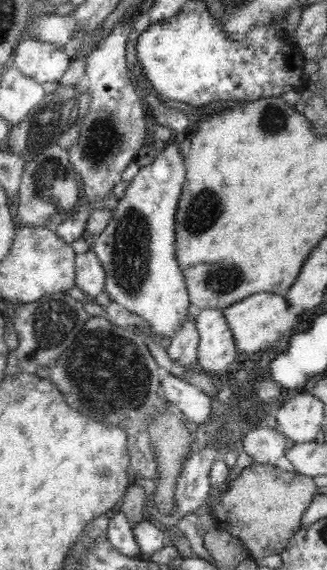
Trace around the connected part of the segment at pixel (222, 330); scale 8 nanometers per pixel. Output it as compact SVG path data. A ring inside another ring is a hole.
M201 309L196 316L196 327L200 344L195 367L215 378L232 370L240 354L224 309Z

